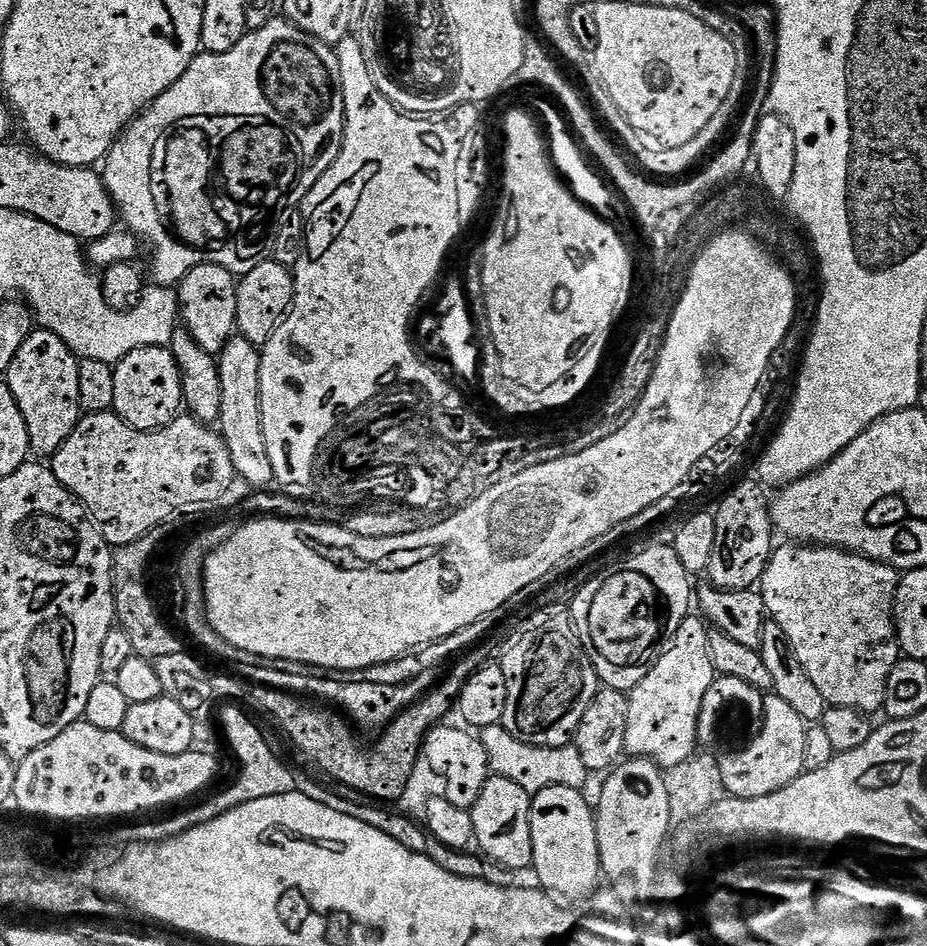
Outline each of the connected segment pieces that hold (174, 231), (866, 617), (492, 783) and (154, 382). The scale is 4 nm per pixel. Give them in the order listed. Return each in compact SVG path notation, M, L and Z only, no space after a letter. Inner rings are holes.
M277 18L266 22L266 26L245 32L242 42L226 54L204 52L190 62L186 74L174 82L152 104L148 105L116 139L112 149L102 161L104 185L115 202L121 221L128 223L128 228L138 235L148 235L152 239L152 280L156 286L176 286L184 275L199 264L217 264L227 272L239 278L245 276L254 266L258 266L270 252L270 233L273 231L278 214L287 208L303 205L306 194L330 170L338 158L344 141L344 91L340 85L340 63L333 45L314 38L287 18ZM156 215L169 216L172 224L156 224Z
M800 542L785 545L773 551L758 585L758 591L764 595L765 613L782 626L794 654L798 654L798 662L810 674L824 701L831 706L850 706L865 714L879 713L884 707L890 670L902 659L894 619L896 587L900 584L897 569L837 546L805 546Z
M489 775L488 781L482 786L482 792L472 803L471 814L474 822L474 834L476 835L475 847L481 848L492 860L497 860L504 868L532 868L532 855L534 854L534 842L530 838L530 806L532 796L518 782L510 782L505 776Z
M168 346L139 348L115 364L114 402L117 416L143 432L155 432L175 420L184 404L182 378Z

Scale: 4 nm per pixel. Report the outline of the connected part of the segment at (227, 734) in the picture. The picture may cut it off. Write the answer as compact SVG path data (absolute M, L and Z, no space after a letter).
M228 704L220 712L220 728L224 731L224 740L240 767L240 773L232 784L232 804L245 804L254 798L264 798L274 794L295 792L294 771L280 761L280 756L268 745L264 732L236 704Z

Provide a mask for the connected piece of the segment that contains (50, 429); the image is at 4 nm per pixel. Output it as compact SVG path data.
M37 327L20 345L17 356L10 362L6 373L6 383L8 389L14 394L14 402L18 402L18 410L22 410L22 418L26 418L26 434L28 435L28 447L37 457L51 458L55 452L70 438L74 426L78 426L82 409L78 398L78 366L80 360L58 338L58 334L48 331L47 328Z

